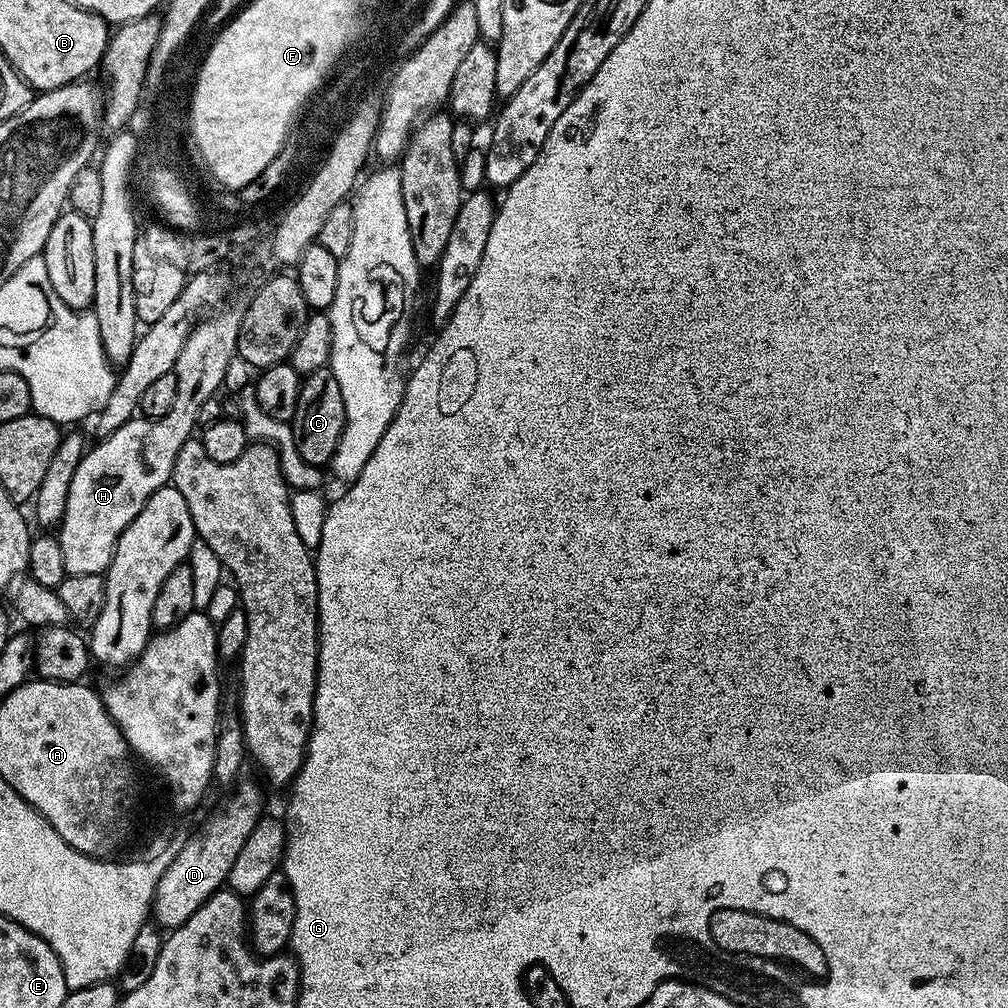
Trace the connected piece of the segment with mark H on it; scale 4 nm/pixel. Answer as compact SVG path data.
M220 312L217 316L212 316L209 320L201 319L193 328L192 332L186 338L186 342L182 346L182 354L178 354L178 362L174 369L178 378L178 394L174 397L174 406L170 406L170 414L166 414L160 420L150 420L147 418L133 418L128 420L118 430L114 430L114 434L103 437L99 442L85 451L84 457L78 462L78 470L74 470L74 478L70 482L70 494L66 498L66 514L64 521L58 526L58 539L62 546L62 558L66 558L66 570L69 576L81 576L82 574L104 574L107 573L112 555L116 549L118 538L122 534L122 530L126 530L126 526L130 526L130 522L134 522L134 518L138 518L138 514L142 510L142 506L146 506L146 502L151 496L165 487L172 479L172 471L174 470L174 462L178 458L178 450L182 450L182 446L193 435L192 431L197 431L198 410L202 410L202 402L206 402L206 398L216 396L217 393L224 388L224 379L226 378L226 370L230 366L230 362L237 359L236 343L238 342L238 334L240 333L240 317L241 313L237 312Z

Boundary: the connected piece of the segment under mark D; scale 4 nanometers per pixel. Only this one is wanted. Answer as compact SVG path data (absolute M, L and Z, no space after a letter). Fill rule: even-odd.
M241 779L225 796L228 797L224 805L201 826L197 836L189 835L182 850L178 850L178 858L166 866L166 874L162 874L158 882L151 915L161 929L182 926L182 922L202 906L202 902L225 887L230 866L234 866L234 858L238 858L238 850L242 850L246 838L250 838L250 830L254 830L256 823L265 815L264 796L252 780Z

